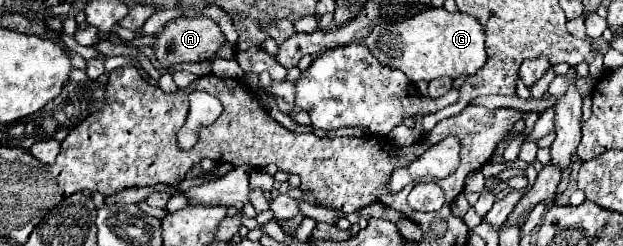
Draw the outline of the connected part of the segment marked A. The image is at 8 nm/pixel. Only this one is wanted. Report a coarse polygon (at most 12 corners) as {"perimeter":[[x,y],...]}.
{"perimeter":[[210,17],[172,19],[154,51],[162,65],[206,61],[226,37]]}

